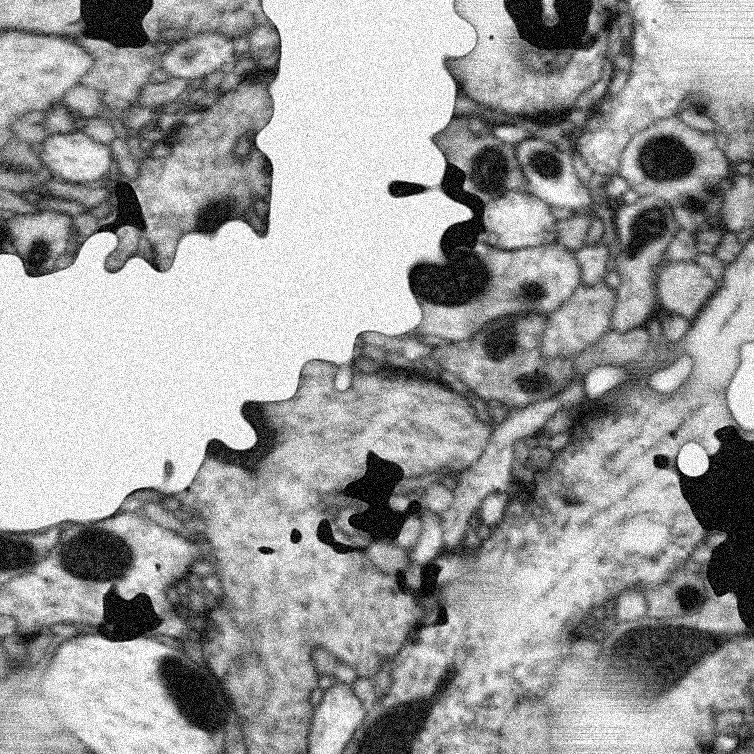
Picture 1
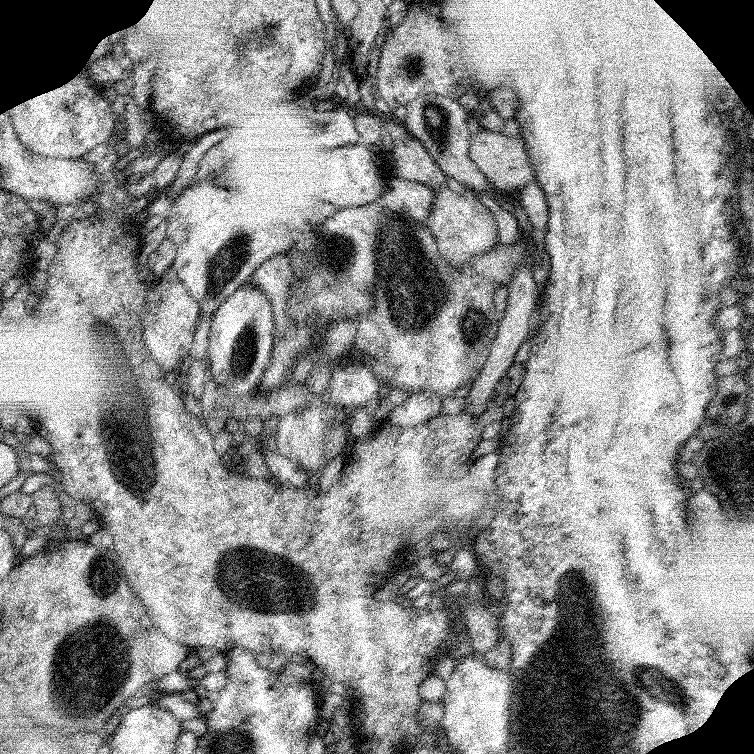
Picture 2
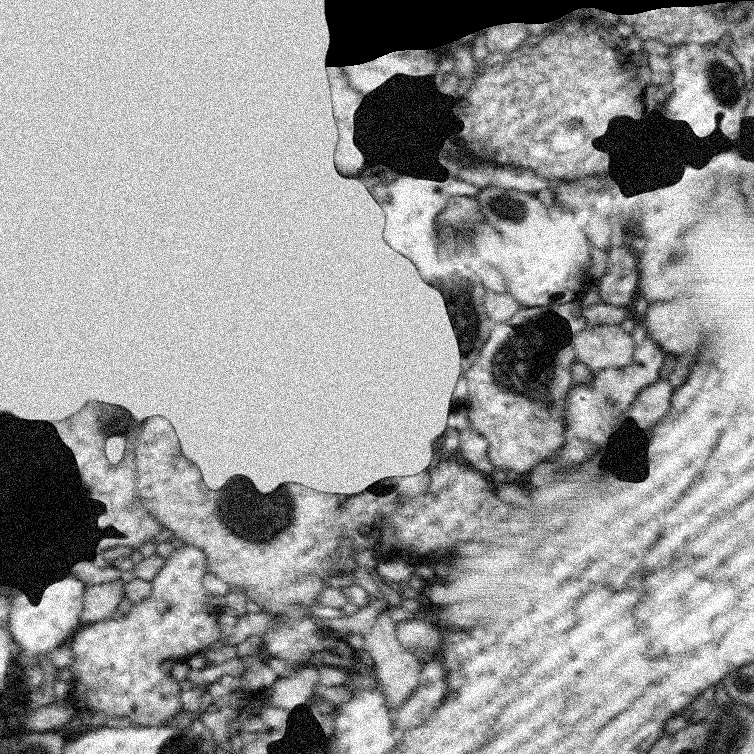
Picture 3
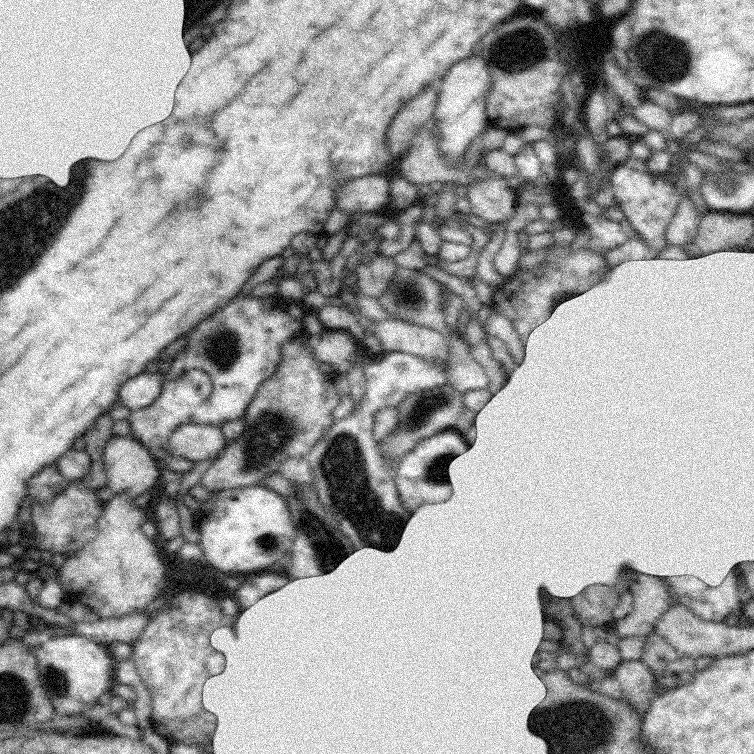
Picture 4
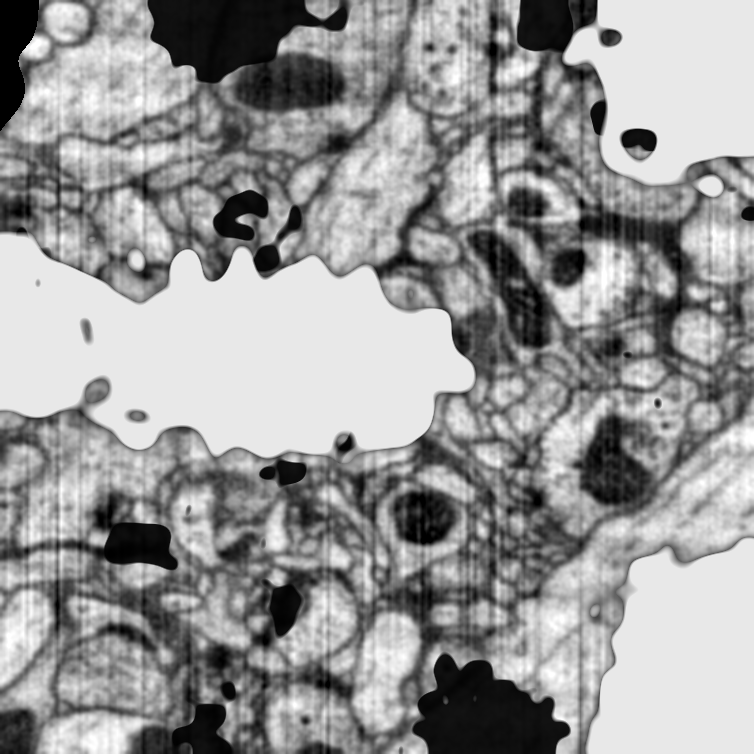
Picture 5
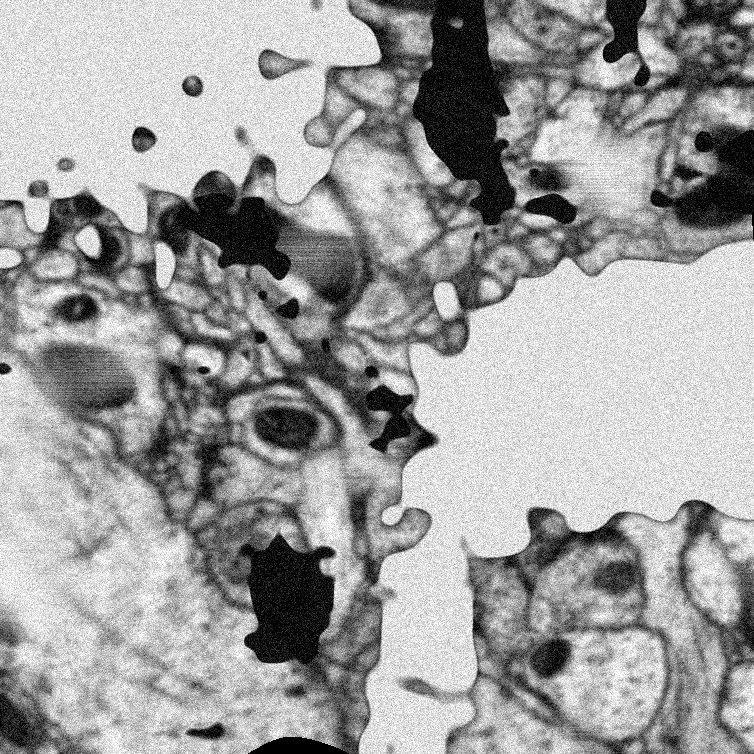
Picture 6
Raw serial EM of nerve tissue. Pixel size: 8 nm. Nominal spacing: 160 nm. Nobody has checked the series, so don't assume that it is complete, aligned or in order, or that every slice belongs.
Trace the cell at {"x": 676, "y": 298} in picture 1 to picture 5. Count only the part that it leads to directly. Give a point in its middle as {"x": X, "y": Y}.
{"x": 698, "y": 335}

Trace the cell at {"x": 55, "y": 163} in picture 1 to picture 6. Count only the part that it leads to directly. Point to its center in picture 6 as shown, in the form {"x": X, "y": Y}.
{"x": 568, "y": 133}

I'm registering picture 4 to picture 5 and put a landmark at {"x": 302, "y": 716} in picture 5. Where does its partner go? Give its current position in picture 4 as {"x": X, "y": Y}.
{"x": 525, "y": 90}

